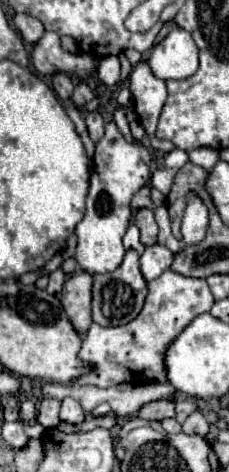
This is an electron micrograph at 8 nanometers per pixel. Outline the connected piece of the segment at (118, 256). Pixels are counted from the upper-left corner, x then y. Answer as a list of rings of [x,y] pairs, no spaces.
[[[116,123],[106,125],[104,137],[96,143],[96,153],[92,159],[92,175],[90,175],[90,191],[86,197],[86,213],[84,219],[76,225],[76,261],[80,269],[96,275],[114,271],[124,259],[122,237],[132,219],[130,201],[150,181],[152,175],[152,153],[140,145],[130,143],[118,131]]]

